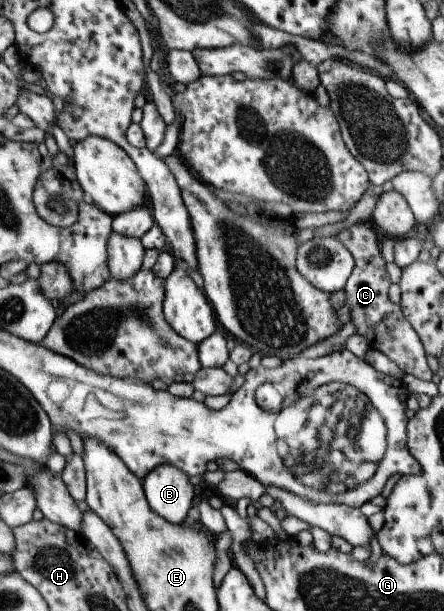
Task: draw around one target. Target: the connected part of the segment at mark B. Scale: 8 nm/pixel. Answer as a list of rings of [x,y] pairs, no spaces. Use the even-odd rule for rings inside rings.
[[[167,464],[155,467],[142,478],[141,486],[147,504],[155,514],[172,525],[183,524],[195,494],[182,470]]]

